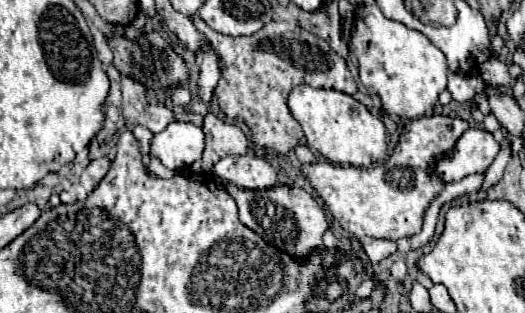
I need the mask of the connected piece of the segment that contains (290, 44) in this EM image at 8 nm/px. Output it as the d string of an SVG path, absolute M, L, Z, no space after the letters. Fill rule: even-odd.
M269 21L261 31L249 37L227 37L209 27L205 27L203 33L225 63L223 77L215 89L221 111L231 119L241 119L251 129L255 147L287 153L303 139L303 129L287 107L287 97L295 85L307 83L347 95L357 93L357 83L343 63L343 57L295 21Z

